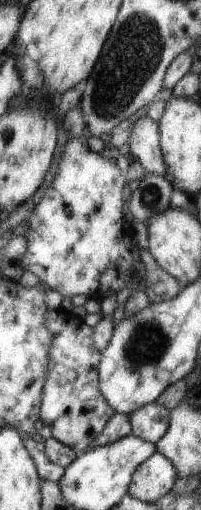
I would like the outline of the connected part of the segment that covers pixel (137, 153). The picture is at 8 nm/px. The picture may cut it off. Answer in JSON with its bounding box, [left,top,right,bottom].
[127,116,169,176]

